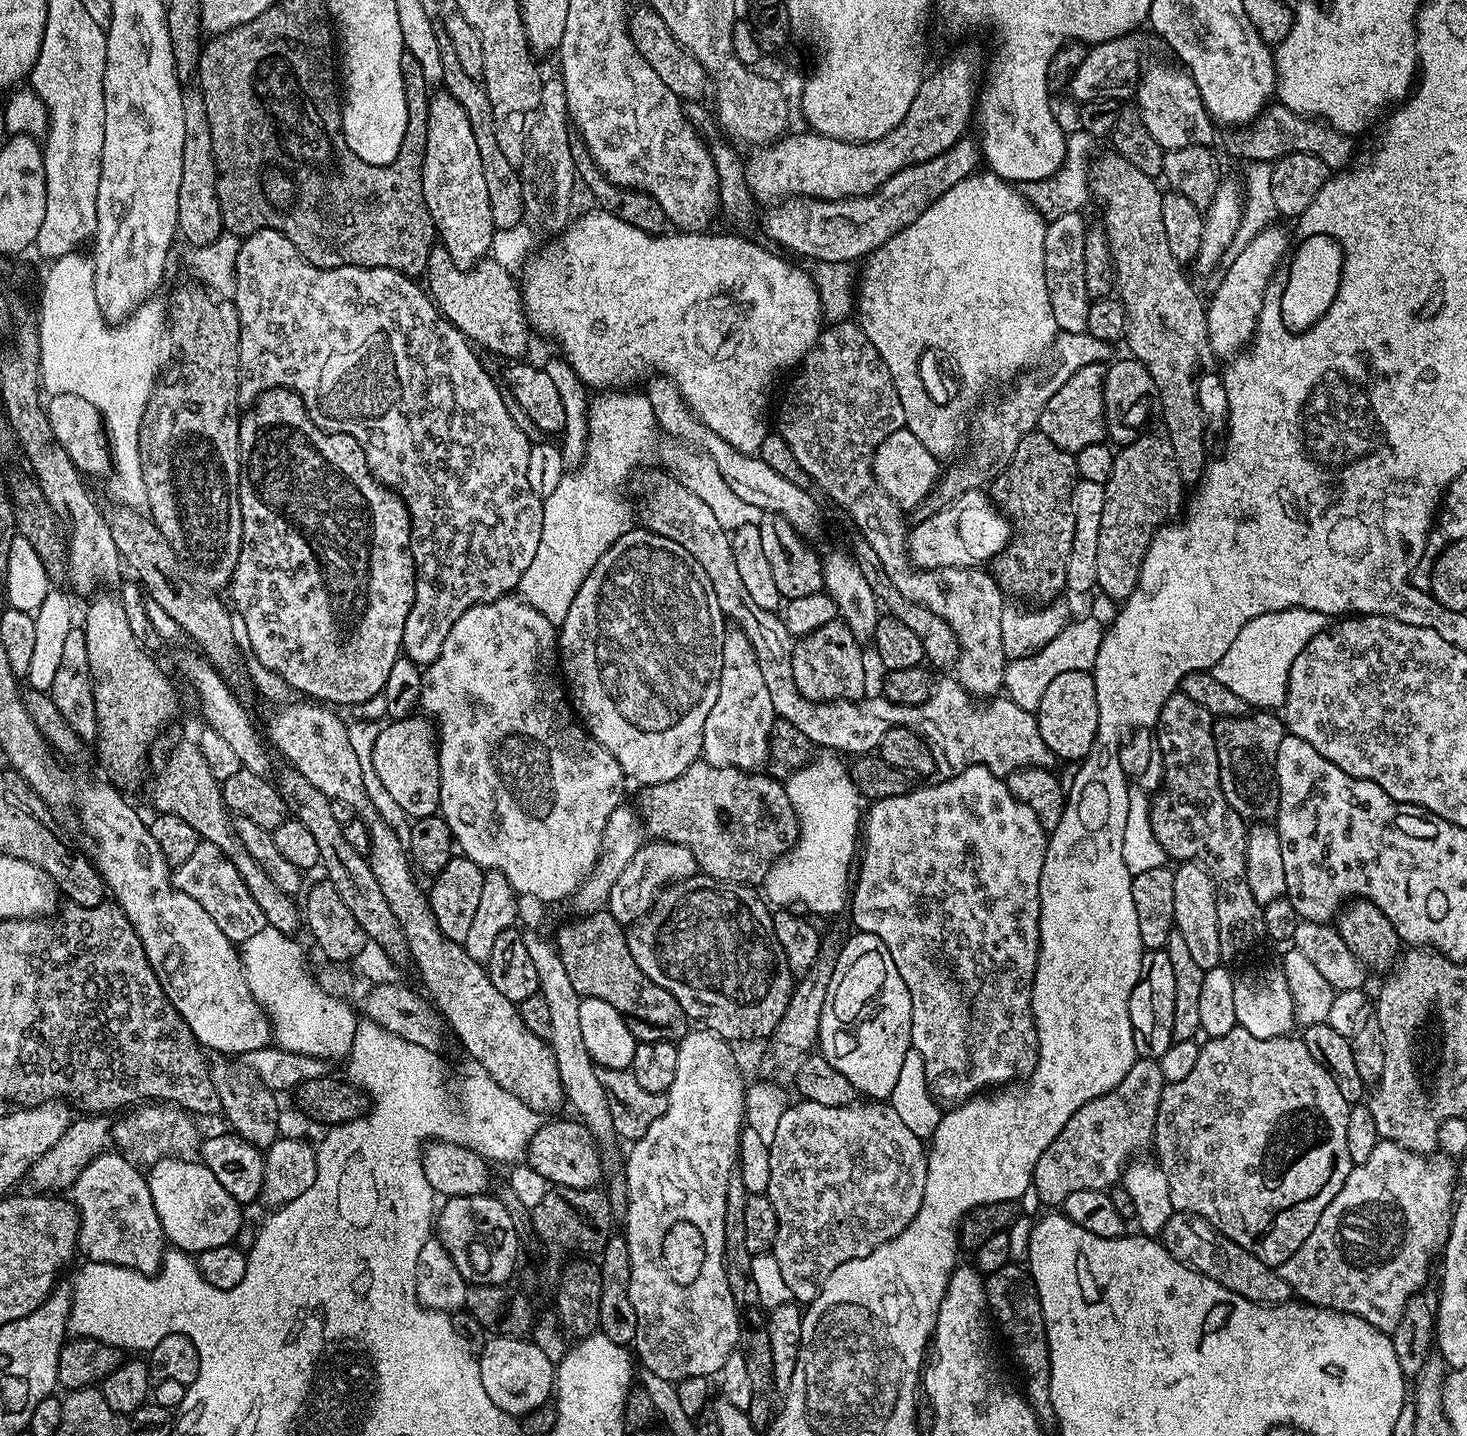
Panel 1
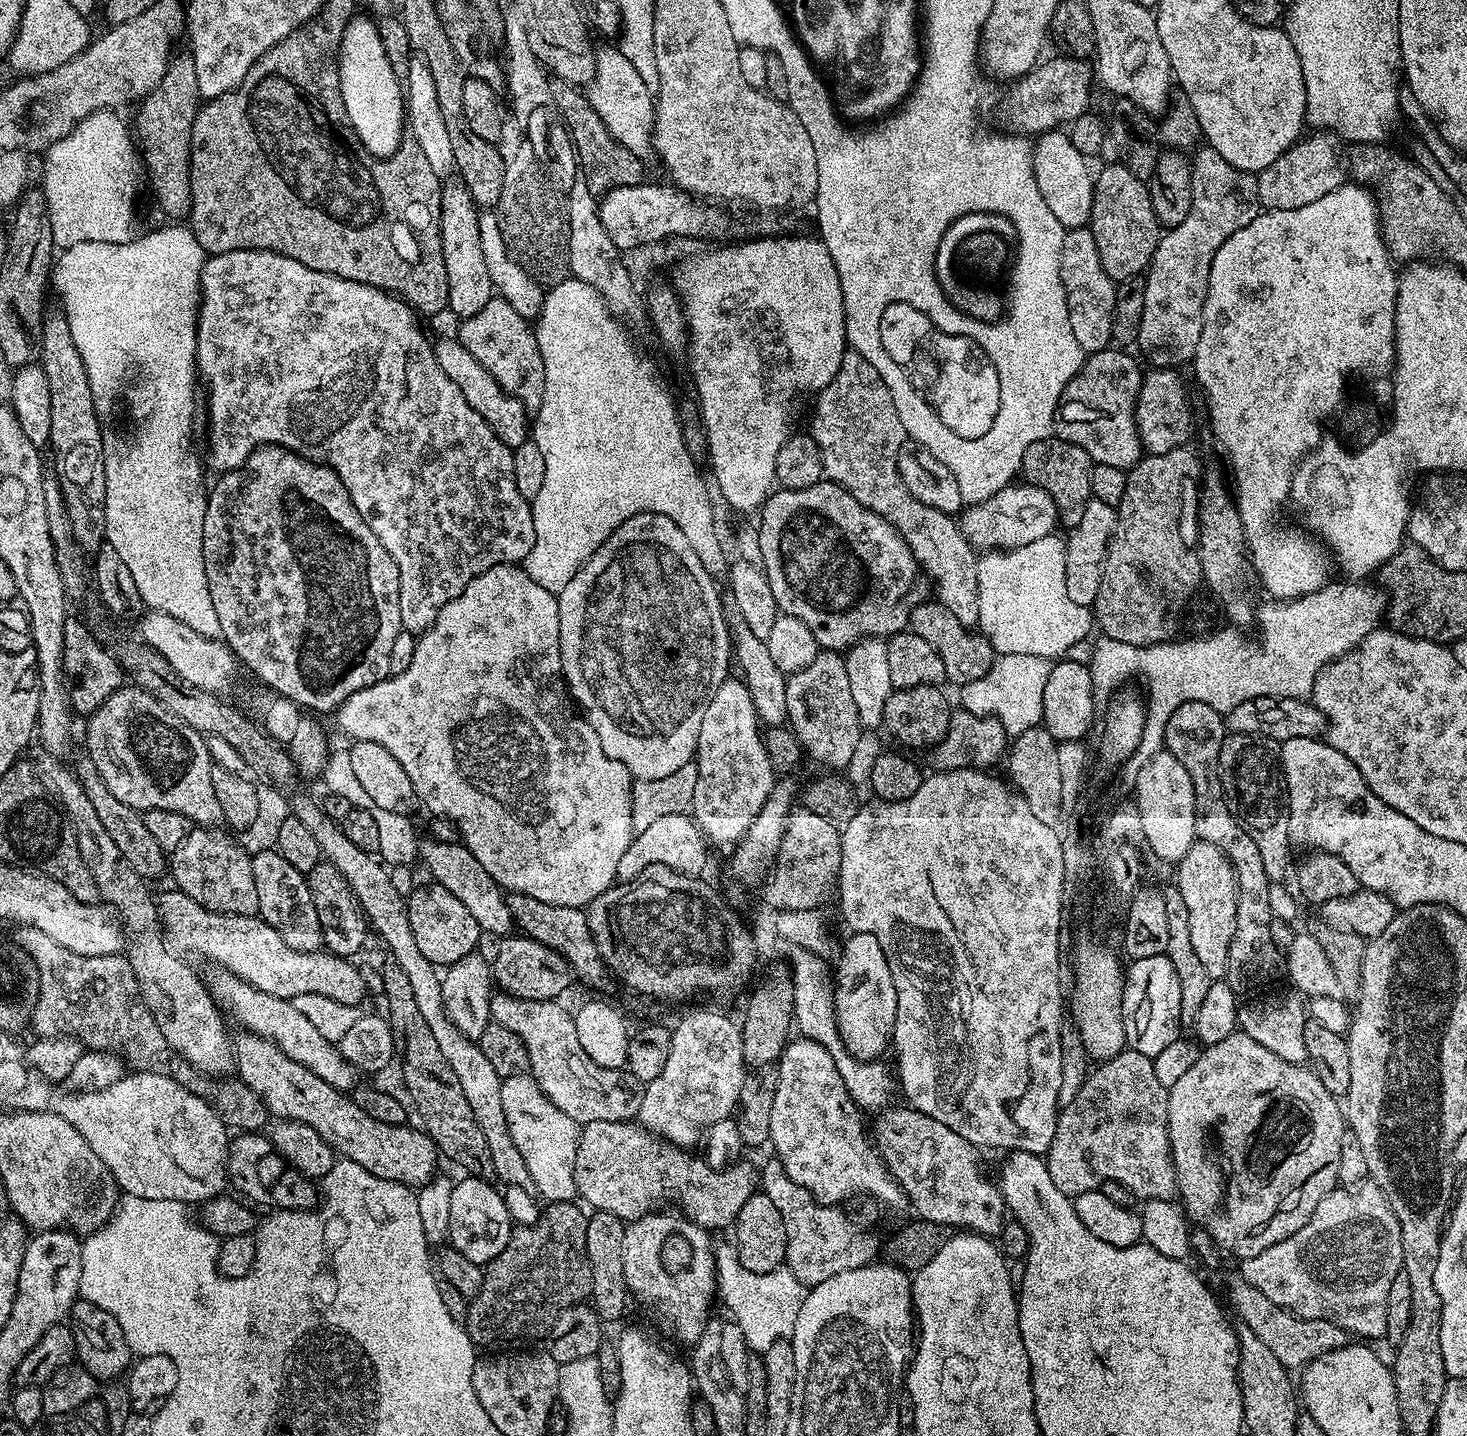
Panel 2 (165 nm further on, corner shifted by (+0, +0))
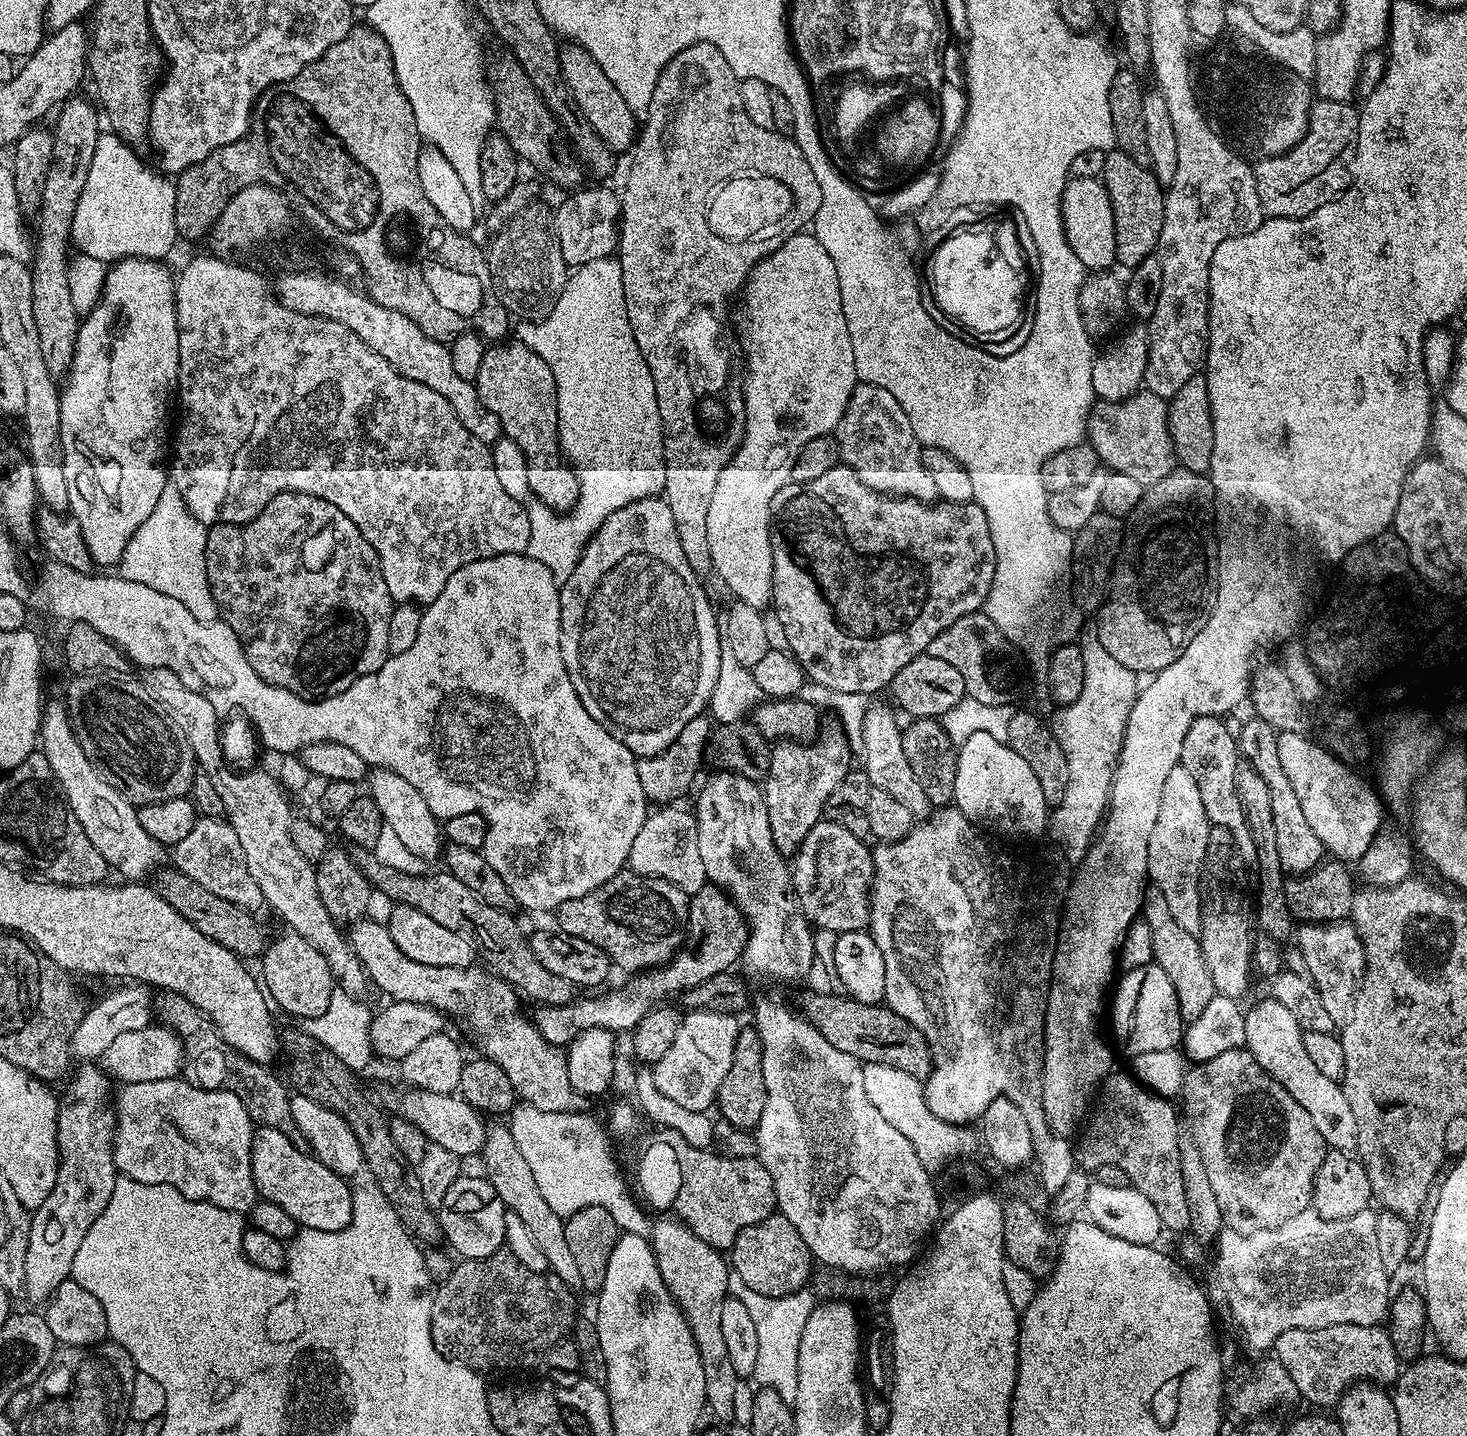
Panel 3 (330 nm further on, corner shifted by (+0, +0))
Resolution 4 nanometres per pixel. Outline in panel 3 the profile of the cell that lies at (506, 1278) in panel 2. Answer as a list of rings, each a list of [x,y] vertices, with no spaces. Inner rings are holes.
[[[501,1250],[490,1254],[486,1258],[478,1258],[477,1260],[461,1259],[460,1265],[445,1278],[439,1281],[438,1287],[432,1294],[432,1341],[434,1346],[441,1354],[447,1356],[450,1360],[455,1360],[457,1364],[465,1364],[468,1368],[481,1374],[489,1374],[488,1372],[512,1372],[515,1368],[532,1368],[536,1363],[543,1361],[547,1357],[551,1348],[555,1348],[557,1344],[565,1339],[564,1336],[568,1331],[573,1331],[572,1323],[576,1320],[576,1300],[573,1289],[567,1288],[562,1282],[562,1278],[553,1276],[548,1272],[535,1272],[534,1270],[526,1270],[526,1266],[522,1266],[522,1262],[518,1262],[518,1258],[514,1258],[514,1254],[510,1254],[506,1250]]]

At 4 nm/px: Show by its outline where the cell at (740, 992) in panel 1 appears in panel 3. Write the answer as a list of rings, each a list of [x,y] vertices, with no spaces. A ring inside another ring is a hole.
[[[623,870],[592,893],[562,902],[554,912],[559,931],[586,938],[628,974],[667,964],[681,951],[682,929],[688,923],[689,893],[665,880]]]

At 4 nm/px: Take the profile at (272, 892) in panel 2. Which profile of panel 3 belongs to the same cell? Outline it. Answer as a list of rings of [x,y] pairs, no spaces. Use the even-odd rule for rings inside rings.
[[[284,930],[277,940],[275,937],[269,943],[264,951],[262,963],[262,984],[277,1009],[280,1007],[282,1011],[297,1016],[297,1021],[300,1022],[326,1014],[326,1006],[330,1006],[334,991],[334,979],[326,958],[306,938],[291,930]]]

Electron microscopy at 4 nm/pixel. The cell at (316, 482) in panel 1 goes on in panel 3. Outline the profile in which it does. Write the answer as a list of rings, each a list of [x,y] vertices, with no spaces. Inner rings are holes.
[[[279,492],[248,524],[213,524],[208,528],[206,538],[206,574],[208,575],[208,585],[212,591],[212,597],[218,607],[220,607],[219,619],[234,630],[234,634],[240,639],[242,650],[246,654],[246,662],[254,666],[254,674],[282,690],[290,690],[290,694],[298,694],[303,700],[325,700],[334,694],[342,694],[358,678],[366,678],[366,674],[374,674],[388,660],[388,636],[390,631],[390,614],[394,607],[394,601],[390,590],[386,590],[386,578],[382,578],[382,566],[378,562],[378,554],[370,542],[338,510],[338,506],[330,506],[317,496],[302,494],[301,492]]]

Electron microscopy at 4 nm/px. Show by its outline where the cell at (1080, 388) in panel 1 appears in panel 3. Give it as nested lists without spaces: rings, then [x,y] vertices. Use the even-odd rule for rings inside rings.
[[[1138,390],[1124,400],[1097,403],[1088,413],[1086,440],[1095,450],[1097,461],[1100,461],[1105,469],[1130,474],[1130,478],[1145,486],[1158,482],[1178,464],[1174,442],[1168,429],[1168,401],[1147,390]]]

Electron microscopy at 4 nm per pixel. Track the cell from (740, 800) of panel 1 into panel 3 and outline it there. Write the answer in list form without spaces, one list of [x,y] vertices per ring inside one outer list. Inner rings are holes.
[[[821,818],[806,834],[790,864],[790,888],[801,914],[809,925],[825,928],[831,934],[859,932],[868,928],[868,898],[872,887],[872,853],[861,837],[855,836],[844,826]]]

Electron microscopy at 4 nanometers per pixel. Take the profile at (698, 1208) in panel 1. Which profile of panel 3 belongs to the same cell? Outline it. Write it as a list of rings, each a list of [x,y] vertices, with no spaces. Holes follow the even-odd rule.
[[[689,1011],[680,1021],[678,1034],[674,1037],[670,1051],[651,1065],[654,1086],[658,1086],[658,1090],[666,1094],[666,1098],[678,1102],[678,1106],[686,1106],[686,1110],[708,1112],[715,1105],[722,1078],[726,1078],[730,1070],[734,1042],[742,1027],[741,1021],[736,1019],[730,1012]]]

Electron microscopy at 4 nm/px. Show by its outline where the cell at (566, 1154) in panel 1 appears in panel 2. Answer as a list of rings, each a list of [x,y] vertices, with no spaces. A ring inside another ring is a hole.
[[[590,1122],[583,1125],[580,1148],[574,1162],[576,1196],[589,1209],[614,1214],[620,1220],[631,1222],[657,1211],[668,1192],[670,1199],[680,1203],[679,1211],[700,1228],[715,1230],[724,1228],[727,1224],[729,1227],[738,1218],[738,1210],[742,1210],[746,1198],[758,1191],[757,1169],[752,1169],[745,1162],[733,1162],[727,1168],[712,1168],[707,1160],[695,1160],[692,1155],[691,1151],[677,1148],[667,1140],[652,1135],[647,1128],[640,1127],[636,1122]]]

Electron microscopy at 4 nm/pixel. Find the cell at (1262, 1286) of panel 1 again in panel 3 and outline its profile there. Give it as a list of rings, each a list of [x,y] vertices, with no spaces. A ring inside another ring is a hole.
[[[1338,1326],[1314,1332],[1290,1331],[1277,1338],[1274,1356],[1286,1368],[1286,1374],[1294,1378],[1294,1386],[1298,1386],[1300,1391],[1299,1399],[1317,1404],[1320,1410],[1339,1405],[1345,1392],[1361,1382],[1377,1386],[1395,1385],[1396,1375],[1402,1367],[1389,1333],[1380,1326]]]

